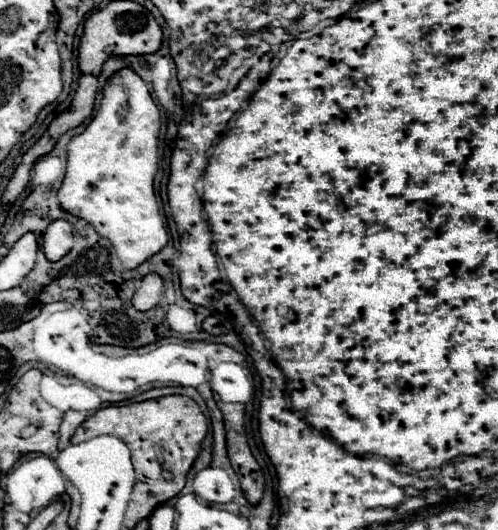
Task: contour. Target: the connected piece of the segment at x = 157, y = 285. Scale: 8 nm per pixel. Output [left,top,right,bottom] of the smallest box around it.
[132,274,164,310]

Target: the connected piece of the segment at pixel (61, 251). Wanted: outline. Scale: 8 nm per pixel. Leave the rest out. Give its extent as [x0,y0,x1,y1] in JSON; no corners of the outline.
[44,220,72,260]

